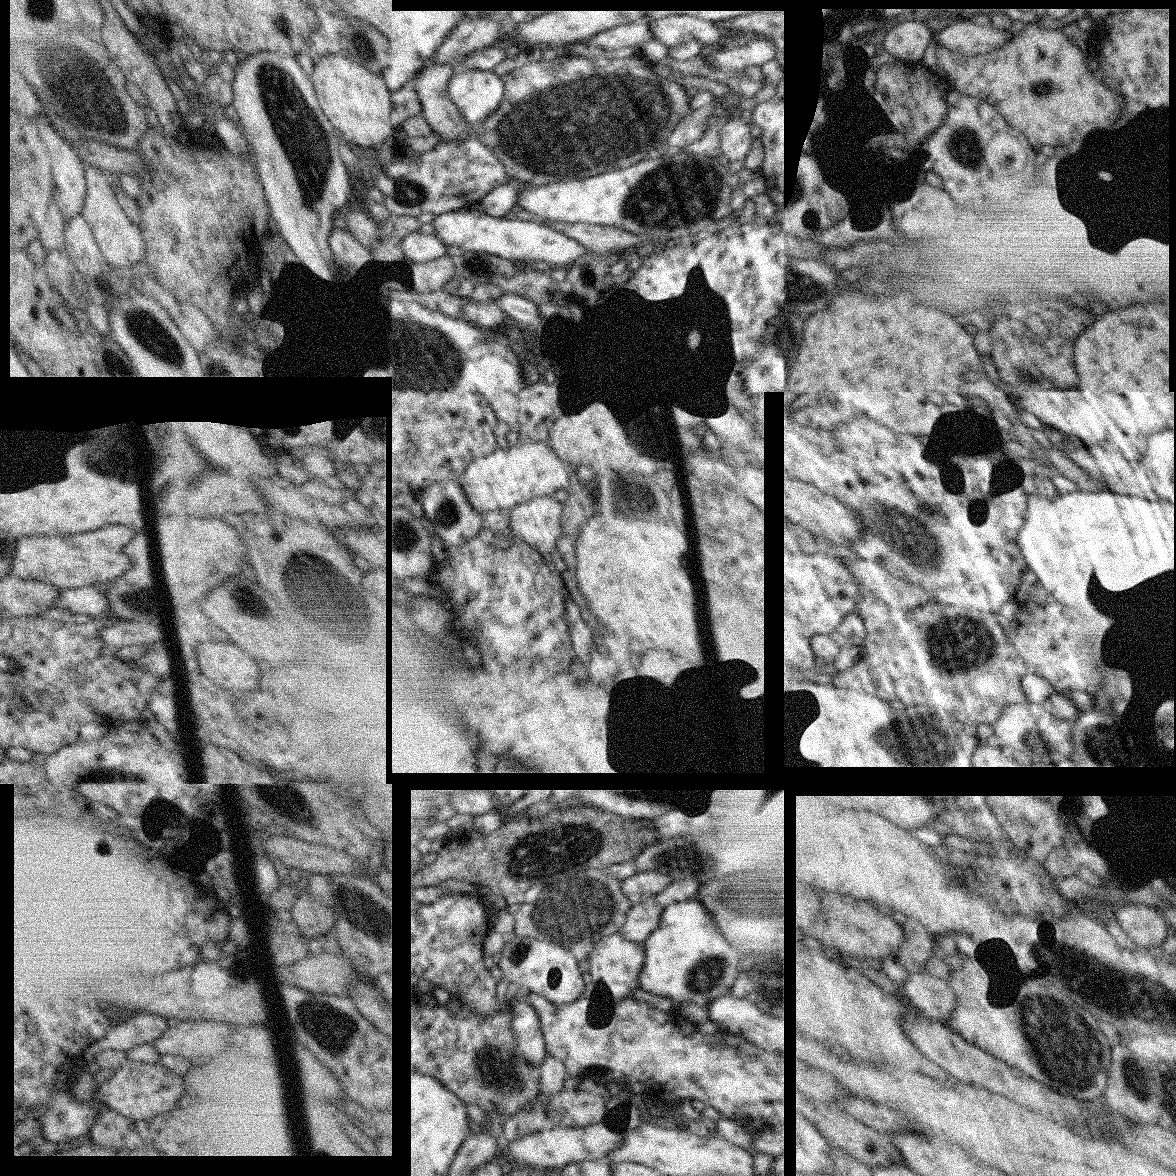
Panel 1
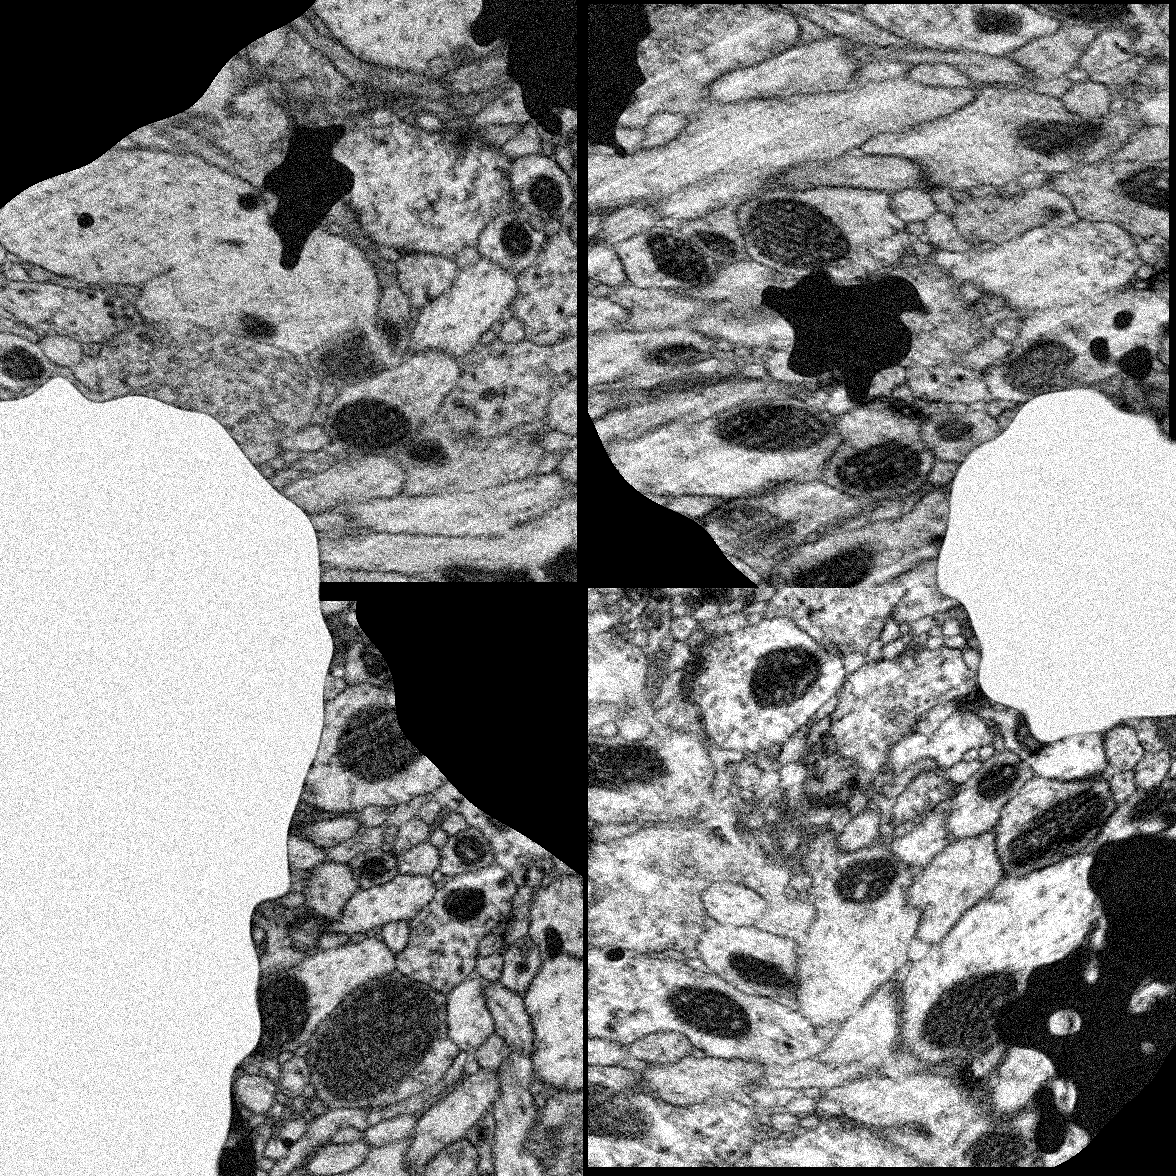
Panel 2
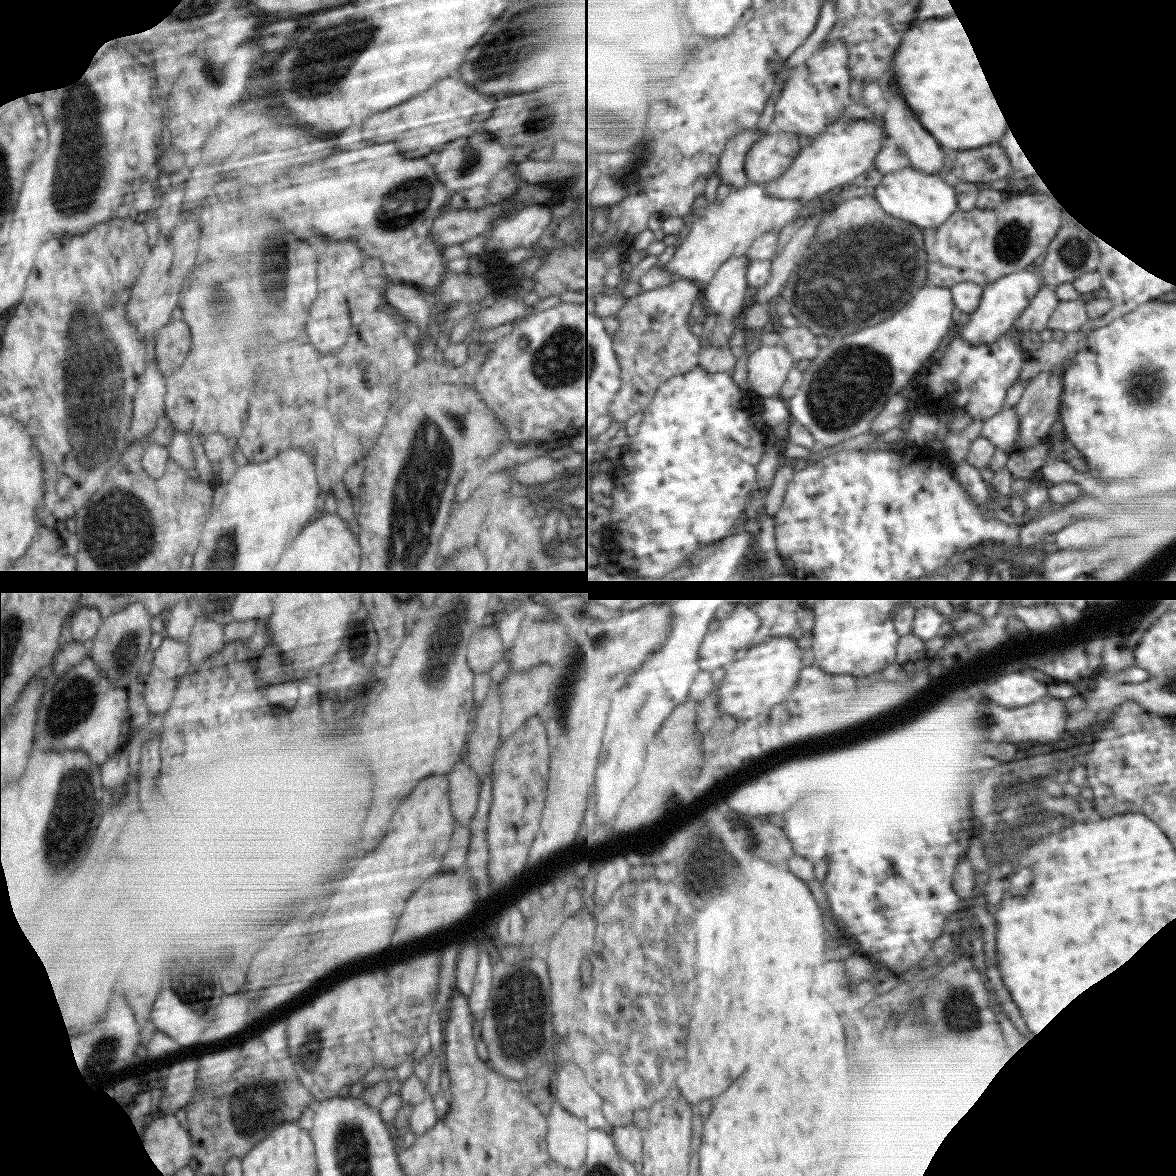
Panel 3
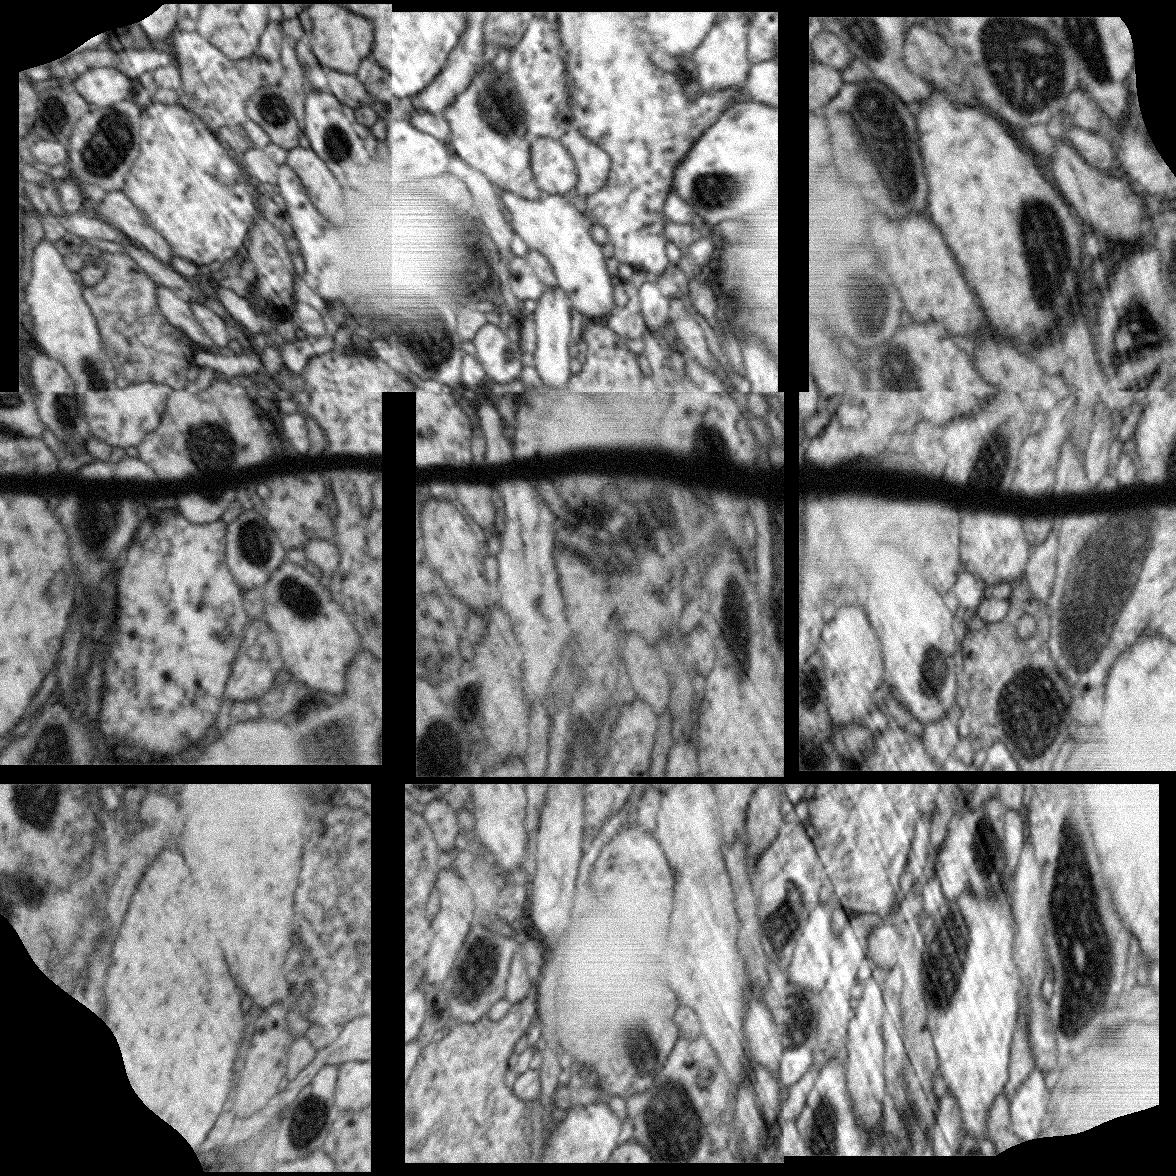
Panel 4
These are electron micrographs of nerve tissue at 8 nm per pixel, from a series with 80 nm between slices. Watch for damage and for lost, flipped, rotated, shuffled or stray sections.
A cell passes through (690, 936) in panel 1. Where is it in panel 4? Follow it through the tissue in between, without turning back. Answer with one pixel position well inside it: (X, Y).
(732, 166)

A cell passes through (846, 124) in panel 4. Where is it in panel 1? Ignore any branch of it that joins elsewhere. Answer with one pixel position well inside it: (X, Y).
(773, 910)

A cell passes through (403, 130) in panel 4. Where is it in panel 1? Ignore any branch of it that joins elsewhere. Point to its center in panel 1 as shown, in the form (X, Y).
(475, 92)

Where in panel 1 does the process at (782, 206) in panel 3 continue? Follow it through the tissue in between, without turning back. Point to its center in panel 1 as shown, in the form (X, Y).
(675, 1154)

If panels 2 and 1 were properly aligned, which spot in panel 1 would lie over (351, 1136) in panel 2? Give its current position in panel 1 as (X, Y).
(675, 48)

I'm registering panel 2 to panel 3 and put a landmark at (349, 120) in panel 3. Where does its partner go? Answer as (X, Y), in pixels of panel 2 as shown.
(935, 953)

